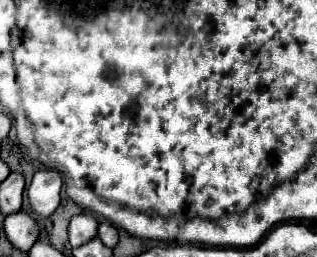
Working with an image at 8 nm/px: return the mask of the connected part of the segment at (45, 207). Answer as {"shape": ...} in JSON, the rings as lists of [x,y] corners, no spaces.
{"shape":[[[39,170],[29,186],[29,204],[35,214],[47,218],[61,202],[61,176],[55,170]]]}

